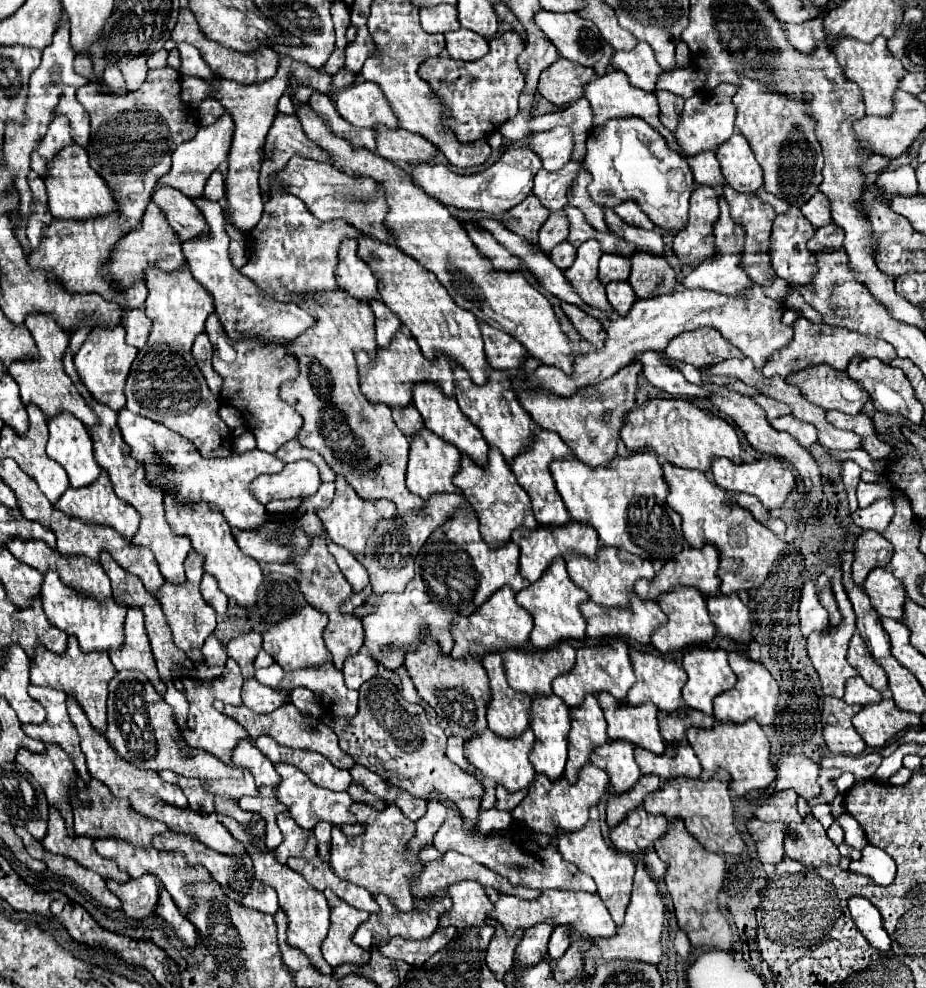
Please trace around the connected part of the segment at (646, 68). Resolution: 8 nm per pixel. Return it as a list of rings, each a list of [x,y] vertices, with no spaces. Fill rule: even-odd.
[[[639,42],[629,52],[613,52],[611,66],[615,70],[621,70],[627,74],[629,82],[637,88],[643,88],[647,92],[653,92],[657,76],[661,74],[661,68],[655,60],[655,54],[647,42]]]

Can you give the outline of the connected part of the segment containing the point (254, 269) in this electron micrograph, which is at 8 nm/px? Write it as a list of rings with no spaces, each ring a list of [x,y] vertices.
[[[273,172],[271,194],[265,202],[263,216],[249,234],[251,258],[241,268],[243,276],[251,278],[265,294],[271,294],[279,302],[301,302],[309,296],[317,298],[319,294],[337,292],[335,268],[339,264],[339,246],[345,238],[359,240],[363,232],[345,220],[317,220],[297,196],[283,190]]]

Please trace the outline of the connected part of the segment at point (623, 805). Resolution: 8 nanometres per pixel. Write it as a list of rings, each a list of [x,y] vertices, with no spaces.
[[[641,776],[641,780],[629,790],[629,794],[609,796],[609,802],[607,802],[607,824],[609,824],[609,828],[615,828],[617,824],[621,824],[623,818],[631,810],[641,808],[645,796],[657,792],[659,788],[661,788],[661,780],[659,778]]]

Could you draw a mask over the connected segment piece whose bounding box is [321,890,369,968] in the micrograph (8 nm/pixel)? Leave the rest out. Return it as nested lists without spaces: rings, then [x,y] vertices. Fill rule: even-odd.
[[[331,890],[323,892],[331,910],[331,928],[327,934],[327,940],[323,940],[323,958],[329,962],[329,966],[337,968],[345,962],[353,964],[367,964],[369,952],[359,950],[359,946],[353,944],[355,930],[369,920],[369,914],[363,910],[355,910],[353,906],[347,906],[341,898],[331,894]]]

